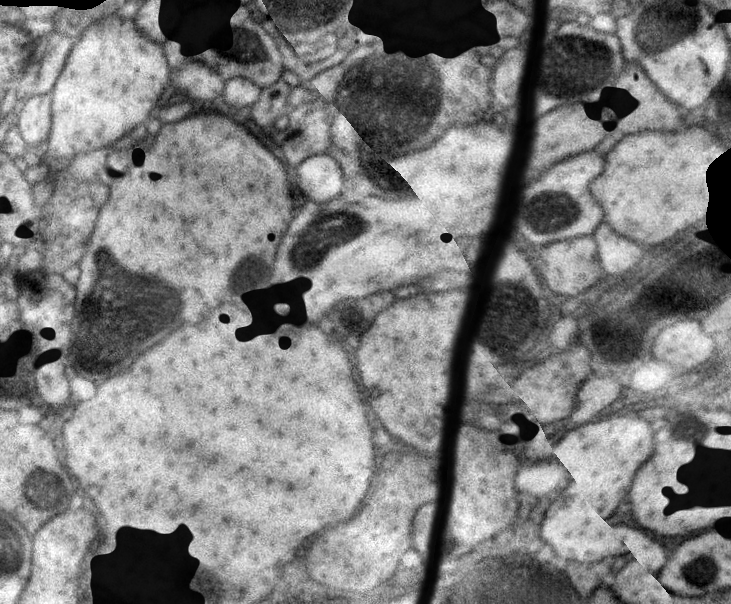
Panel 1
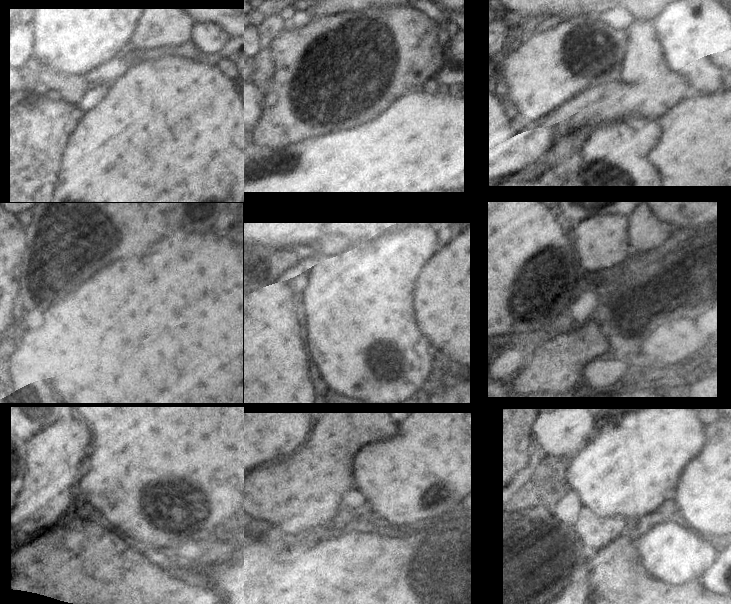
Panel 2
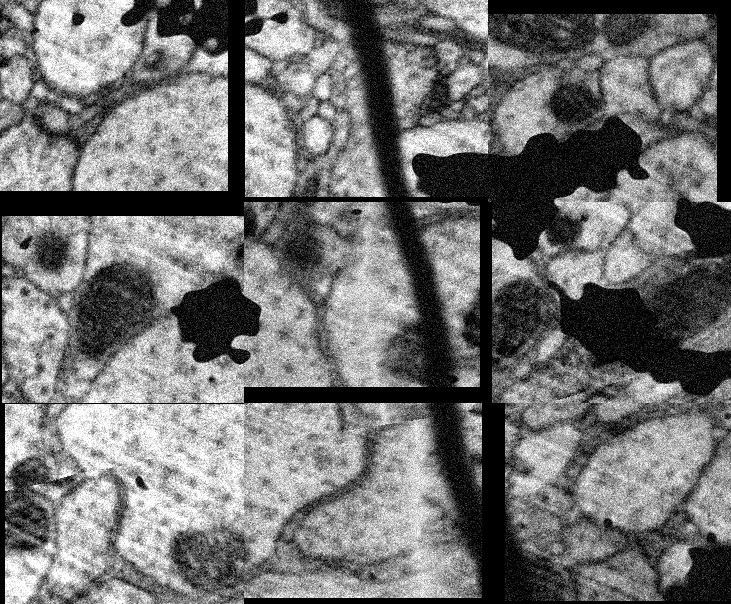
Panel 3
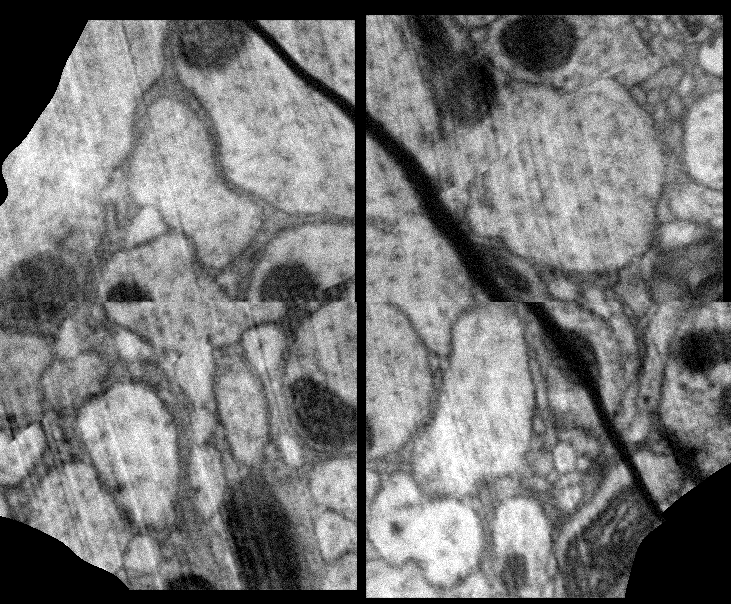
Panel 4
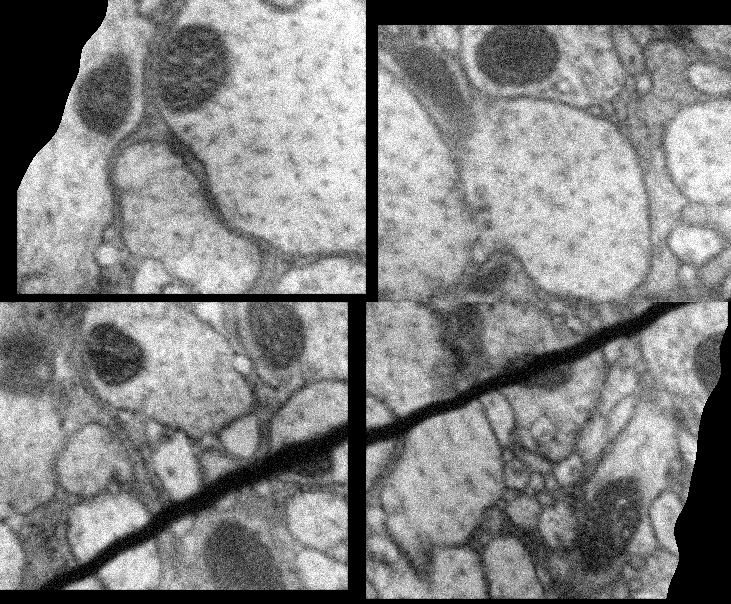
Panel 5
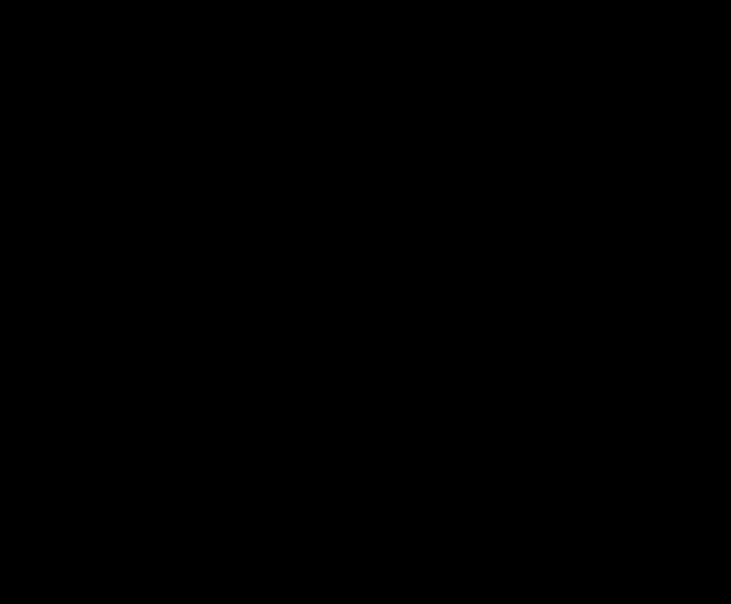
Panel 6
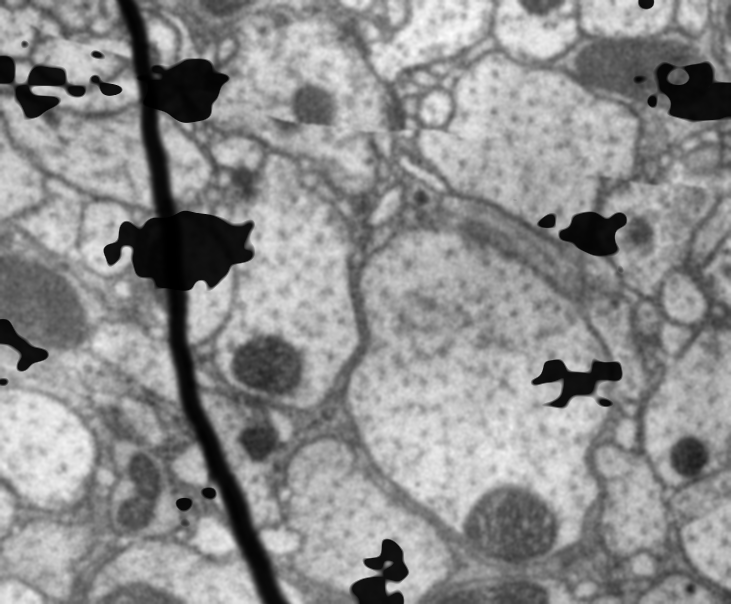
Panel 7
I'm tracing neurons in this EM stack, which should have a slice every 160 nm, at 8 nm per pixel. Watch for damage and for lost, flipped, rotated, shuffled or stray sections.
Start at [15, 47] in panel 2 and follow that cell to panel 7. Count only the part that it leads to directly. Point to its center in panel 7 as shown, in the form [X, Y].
[691, 15]

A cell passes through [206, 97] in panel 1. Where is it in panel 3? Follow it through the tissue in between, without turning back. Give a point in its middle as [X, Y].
[172, 45]

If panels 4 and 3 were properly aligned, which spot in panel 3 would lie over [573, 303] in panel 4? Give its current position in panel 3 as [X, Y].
[356, 111]

